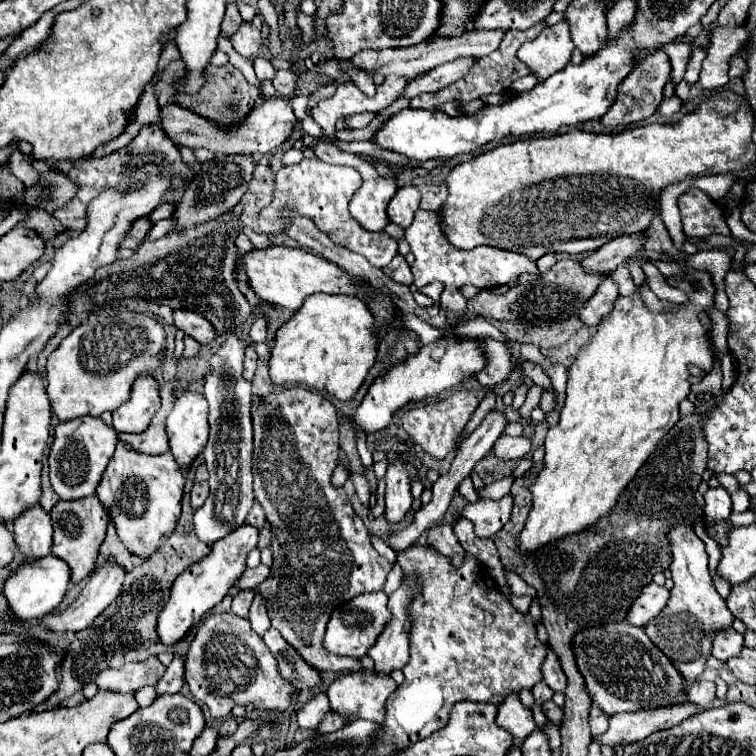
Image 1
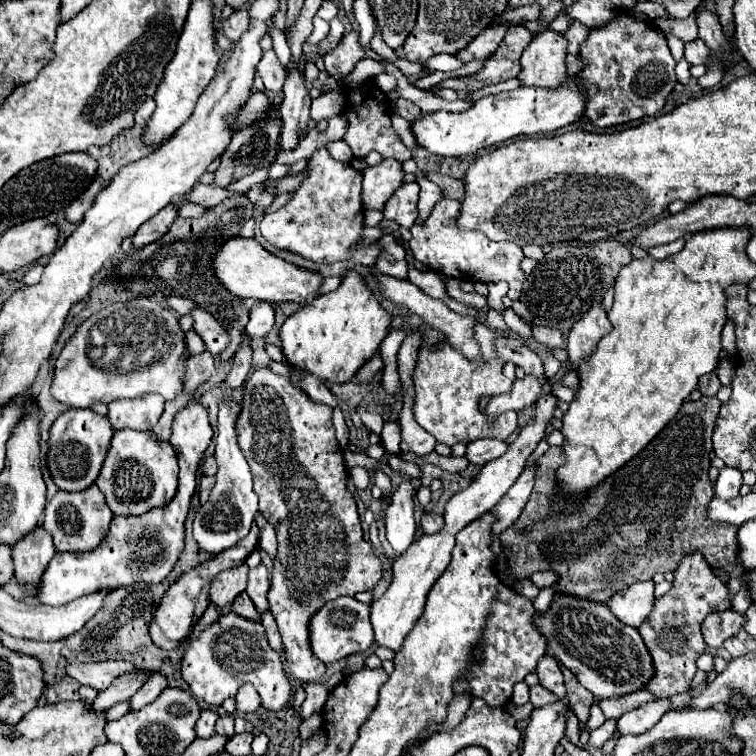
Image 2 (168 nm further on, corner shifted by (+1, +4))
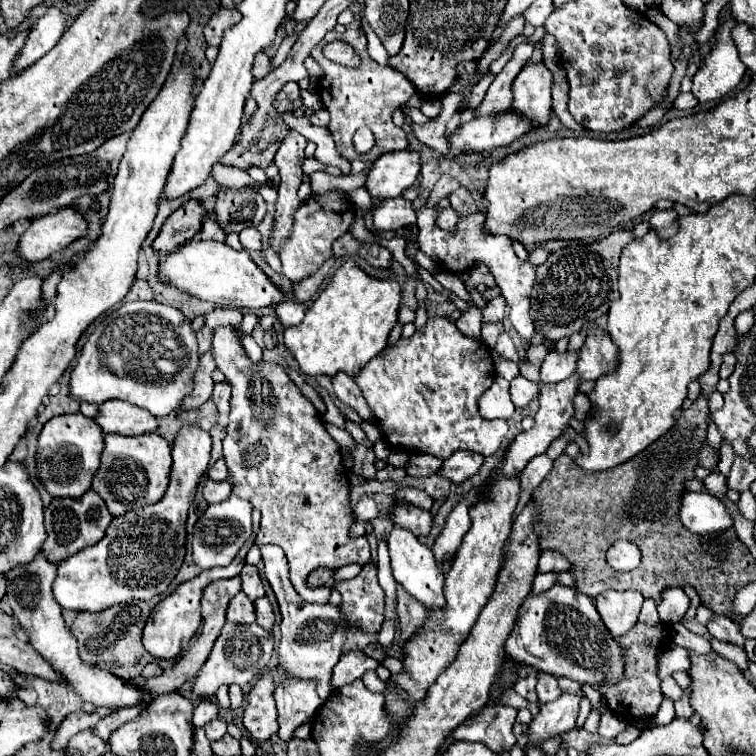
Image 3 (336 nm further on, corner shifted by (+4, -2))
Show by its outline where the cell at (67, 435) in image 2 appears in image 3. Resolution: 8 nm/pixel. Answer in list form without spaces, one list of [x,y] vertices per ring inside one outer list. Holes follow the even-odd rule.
[[[82,413],[58,415],[46,421],[38,435],[36,451],[36,475],[42,487],[52,497],[78,497],[90,489],[90,479],[100,465],[100,453],[104,447],[104,433],[98,423]]]

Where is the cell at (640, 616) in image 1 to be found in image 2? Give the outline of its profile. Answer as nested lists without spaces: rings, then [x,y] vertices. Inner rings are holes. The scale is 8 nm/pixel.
[[[643,581],[637,585],[629,585],[623,593],[613,595],[607,605],[621,623],[639,627],[645,617],[649,617],[655,605],[655,583]]]

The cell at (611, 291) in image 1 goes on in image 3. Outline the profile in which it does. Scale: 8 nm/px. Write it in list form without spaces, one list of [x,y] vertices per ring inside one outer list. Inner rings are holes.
[[[588,323],[584,329],[588,331],[588,339],[580,349],[576,373],[580,379],[596,381],[618,367],[618,347],[612,343],[606,331],[594,327],[592,323]]]

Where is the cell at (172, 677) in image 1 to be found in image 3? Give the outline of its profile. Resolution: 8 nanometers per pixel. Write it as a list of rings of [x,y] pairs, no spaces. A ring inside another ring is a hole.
[[[138,707],[118,709],[118,711],[110,713],[108,717],[100,719],[100,721],[98,721],[98,725],[96,725],[92,731],[94,731],[94,735],[98,735],[104,743],[108,743],[108,737],[110,737],[118,727],[122,727],[122,725],[124,725],[124,723],[128,723],[128,721],[132,721],[140,711],[142,711],[142,709],[138,709]]]

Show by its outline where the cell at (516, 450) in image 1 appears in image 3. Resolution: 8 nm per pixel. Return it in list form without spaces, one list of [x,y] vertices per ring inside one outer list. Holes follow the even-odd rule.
[[[456,451],[448,459],[442,461],[442,467],[436,471],[442,479],[448,479],[450,483],[464,483],[472,475],[478,473],[480,465],[484,463],[484,457],[472,451]]]

